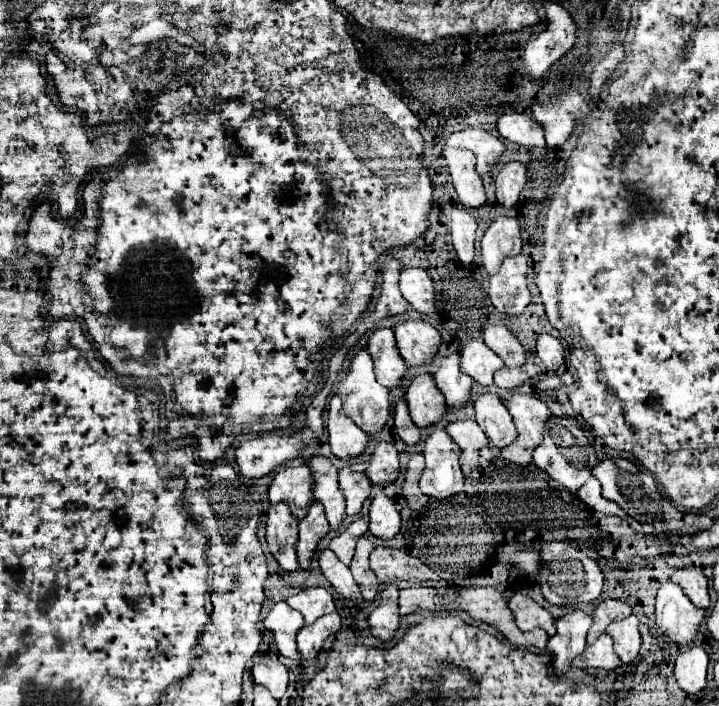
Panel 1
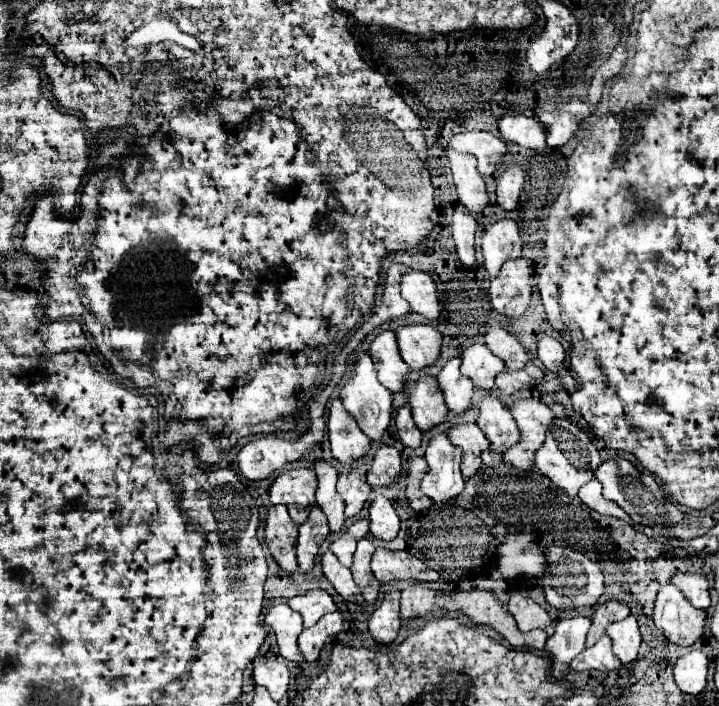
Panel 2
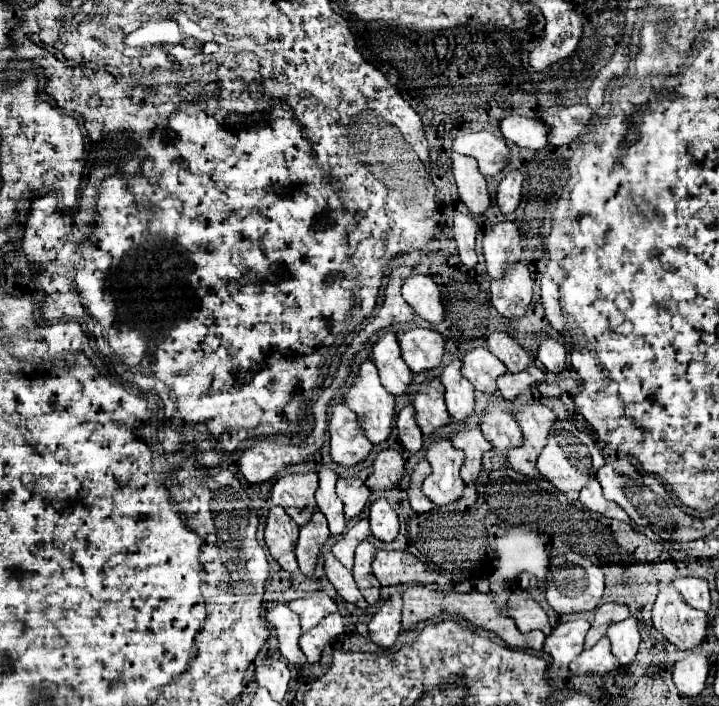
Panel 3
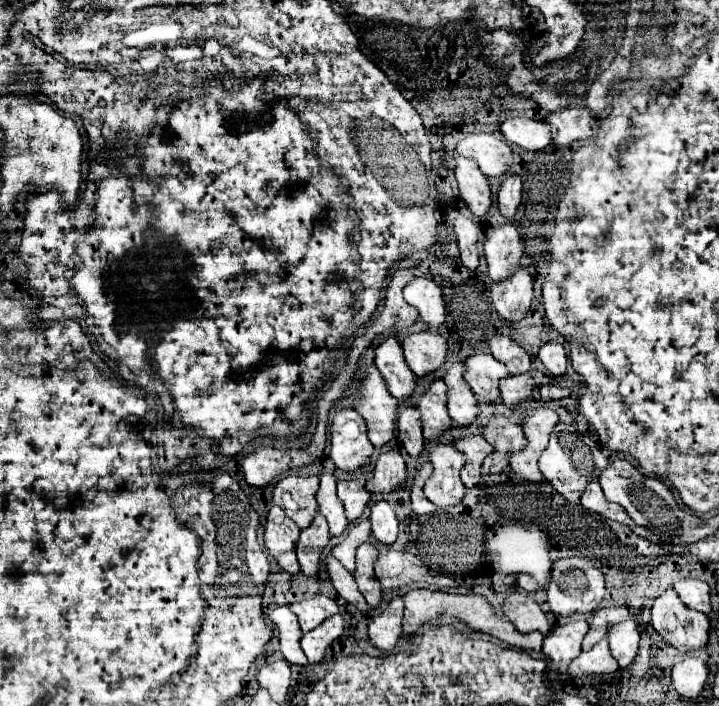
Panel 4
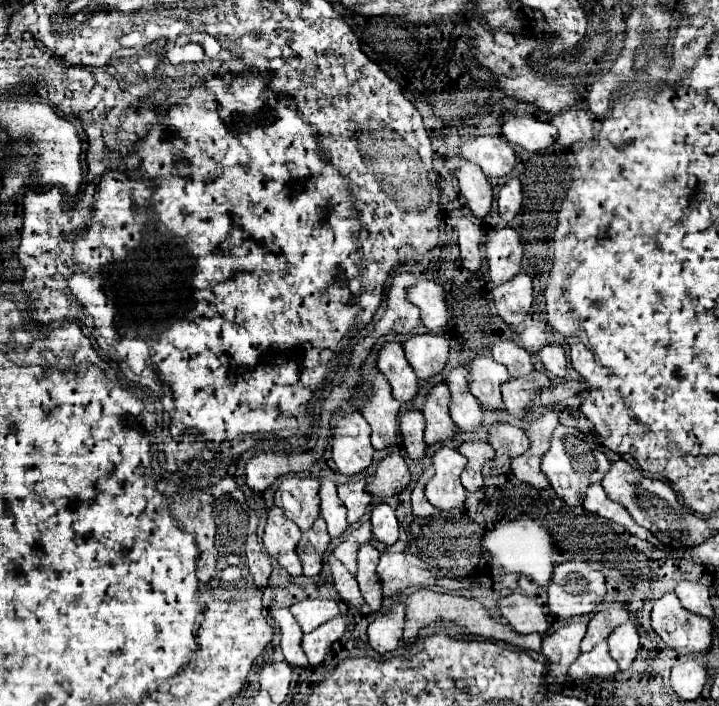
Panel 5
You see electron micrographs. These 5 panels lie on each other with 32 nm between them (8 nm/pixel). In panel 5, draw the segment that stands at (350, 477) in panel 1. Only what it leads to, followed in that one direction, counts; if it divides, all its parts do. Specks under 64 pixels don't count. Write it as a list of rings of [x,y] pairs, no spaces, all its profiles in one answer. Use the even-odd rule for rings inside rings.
[[[356,478],[352,482],[338,486],[338,496],[348,508],[348,522],[350,524],[356,524],[366,514],[366,510],[374,504],[374,498],[364,488],[366,488],[364,478]]]

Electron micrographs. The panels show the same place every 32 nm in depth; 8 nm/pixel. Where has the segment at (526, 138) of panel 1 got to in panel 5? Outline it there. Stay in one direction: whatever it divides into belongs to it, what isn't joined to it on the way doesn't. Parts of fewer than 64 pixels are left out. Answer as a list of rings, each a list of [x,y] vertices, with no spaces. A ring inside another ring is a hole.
[[[510,118],[502,126],[504,138],[528,152],[542,152],[556,140],[556,128],[550,122],[540,122],[536,118]]]

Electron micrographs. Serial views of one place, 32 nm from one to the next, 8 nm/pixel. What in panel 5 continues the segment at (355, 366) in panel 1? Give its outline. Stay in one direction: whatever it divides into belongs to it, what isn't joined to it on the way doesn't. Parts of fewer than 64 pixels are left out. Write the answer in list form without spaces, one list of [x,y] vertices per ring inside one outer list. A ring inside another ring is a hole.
[[[376,374],[372,388],[368,390],[368,404],[360,410],[372,428],[372,446],[384,450],[396,442],[400,402],[392,396],[390,384],[382,374]]]

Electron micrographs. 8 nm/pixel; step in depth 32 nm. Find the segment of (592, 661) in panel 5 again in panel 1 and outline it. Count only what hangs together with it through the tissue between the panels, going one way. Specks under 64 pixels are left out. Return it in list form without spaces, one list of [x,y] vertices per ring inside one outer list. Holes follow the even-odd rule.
[[[602,634],[592,646],[586,646],[586,650],[572,660],[572,668],[580,668],[580,670],[586,670],[586,668],[614,670],[620,664],[622,662],[614,654],[614,650],[612,650],[612,638],[608,634]]]

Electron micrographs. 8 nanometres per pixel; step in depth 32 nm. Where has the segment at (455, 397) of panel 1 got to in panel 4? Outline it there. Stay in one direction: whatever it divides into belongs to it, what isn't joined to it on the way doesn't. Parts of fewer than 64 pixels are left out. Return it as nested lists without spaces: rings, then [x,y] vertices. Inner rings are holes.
[[[452,364],[448,374],[444,376],[444,382],[448,386],[448,412],[456,426],[472,426],[478,420],[478,400],[468,388],[468,382],[464,380],[464,366]]]

